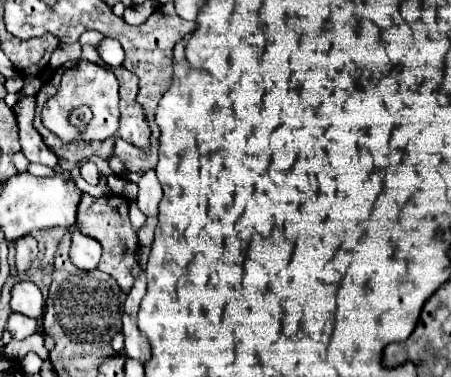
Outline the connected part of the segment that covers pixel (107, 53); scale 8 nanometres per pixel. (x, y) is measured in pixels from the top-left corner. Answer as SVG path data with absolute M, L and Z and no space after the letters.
M106 38L106 40L102 40L96 48L98 48L102 60L104 60L108 66L120 66L120 64L124 62L124 50L122 50L122 46L120 46L118 40Z

